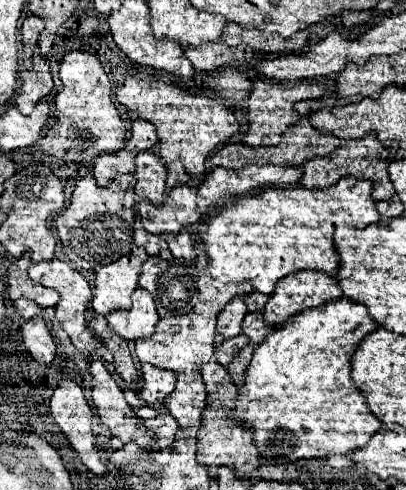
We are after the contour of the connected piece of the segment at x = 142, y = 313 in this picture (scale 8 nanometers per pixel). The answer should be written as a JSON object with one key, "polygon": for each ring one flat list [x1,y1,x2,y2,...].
{"polygon":[[137,287,133,291,131,309,115,309,107,315,111,329,127,341,135,341,139,337,149,337,159,321,159,313,155,309,153,297]]}

